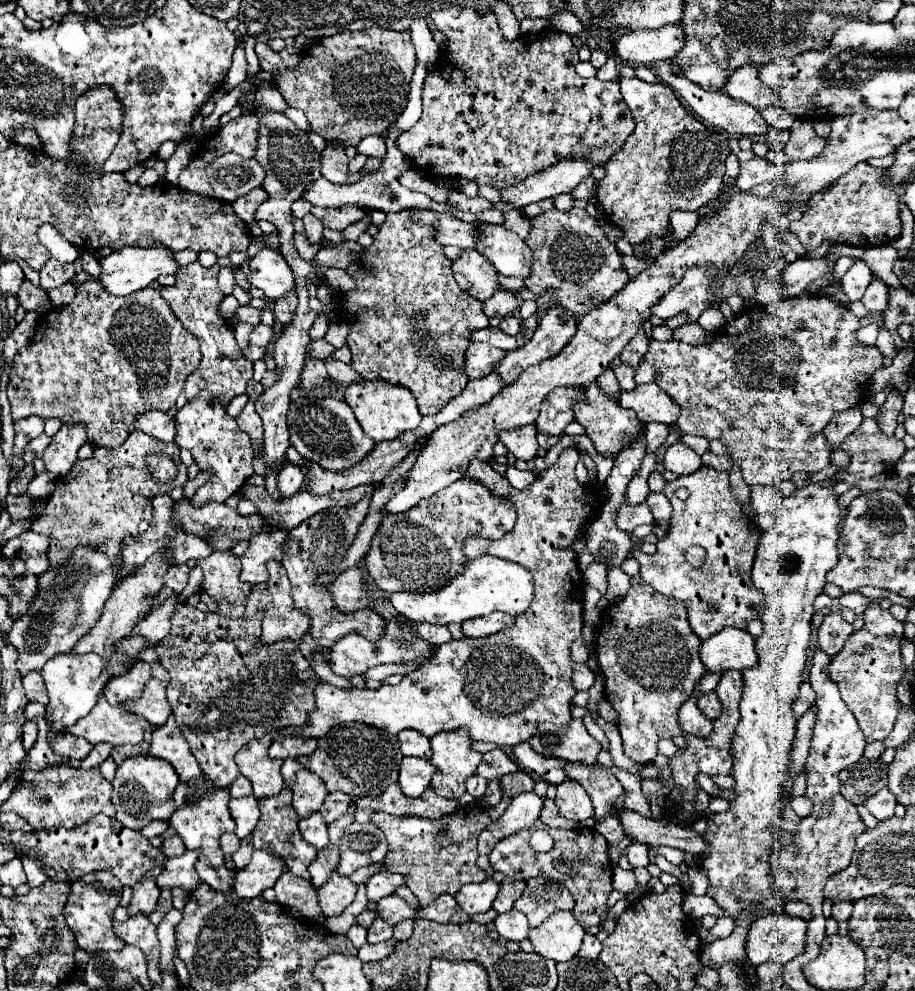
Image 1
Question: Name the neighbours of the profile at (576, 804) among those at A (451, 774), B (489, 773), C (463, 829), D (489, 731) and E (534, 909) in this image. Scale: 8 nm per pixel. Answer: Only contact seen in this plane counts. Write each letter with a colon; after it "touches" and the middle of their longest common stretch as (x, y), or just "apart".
A: apart
B: apart
C: apart
D: apart
E: apart

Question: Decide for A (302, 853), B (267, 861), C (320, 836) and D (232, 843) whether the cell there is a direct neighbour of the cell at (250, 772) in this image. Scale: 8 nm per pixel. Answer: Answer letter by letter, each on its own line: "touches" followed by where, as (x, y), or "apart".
A: touches (271, 795)
B: apart
C: apart
D: apart

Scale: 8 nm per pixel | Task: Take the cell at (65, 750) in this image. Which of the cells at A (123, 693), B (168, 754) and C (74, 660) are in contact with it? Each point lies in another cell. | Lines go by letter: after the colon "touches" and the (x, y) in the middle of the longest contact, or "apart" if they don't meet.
A: apart
B: apart
C: touches (57, 732)

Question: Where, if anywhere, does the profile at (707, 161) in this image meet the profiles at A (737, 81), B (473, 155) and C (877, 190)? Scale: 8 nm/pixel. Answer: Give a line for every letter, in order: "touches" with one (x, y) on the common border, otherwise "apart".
A: apart
B: touches (631, 115)
C: apart

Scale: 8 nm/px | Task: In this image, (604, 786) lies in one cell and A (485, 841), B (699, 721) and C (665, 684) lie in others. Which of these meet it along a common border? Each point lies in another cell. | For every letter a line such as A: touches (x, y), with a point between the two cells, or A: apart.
A: apart
B: apart
C: apart

